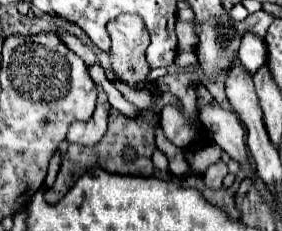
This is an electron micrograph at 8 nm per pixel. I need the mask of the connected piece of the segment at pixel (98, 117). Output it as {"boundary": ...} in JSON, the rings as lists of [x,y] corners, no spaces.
{"boundary":[[[109,102],[97,104],[95,114],[87,122],[73,122],[67,134],[69,144],[79,144],[79,146],[93,146],[97,144],[107,130],[107,110]]]}

